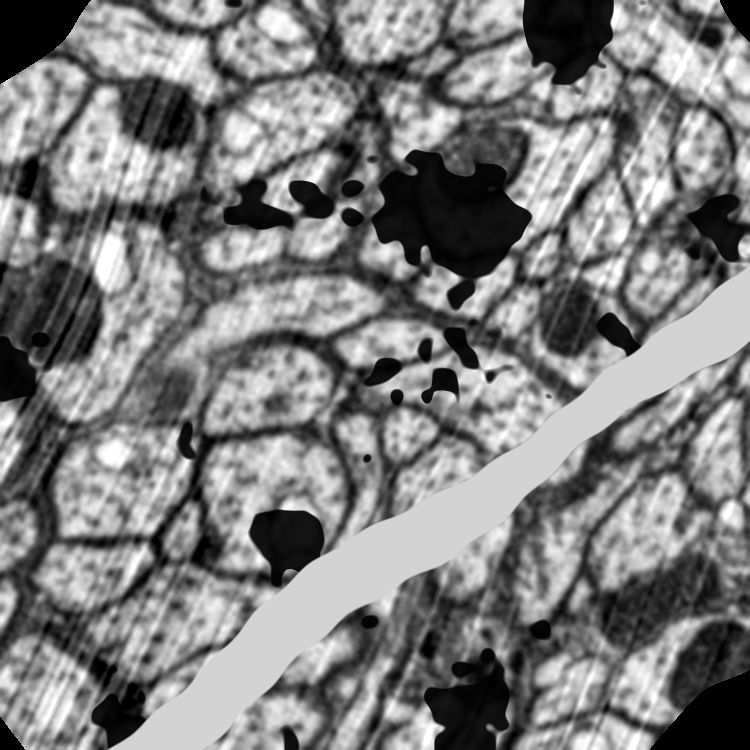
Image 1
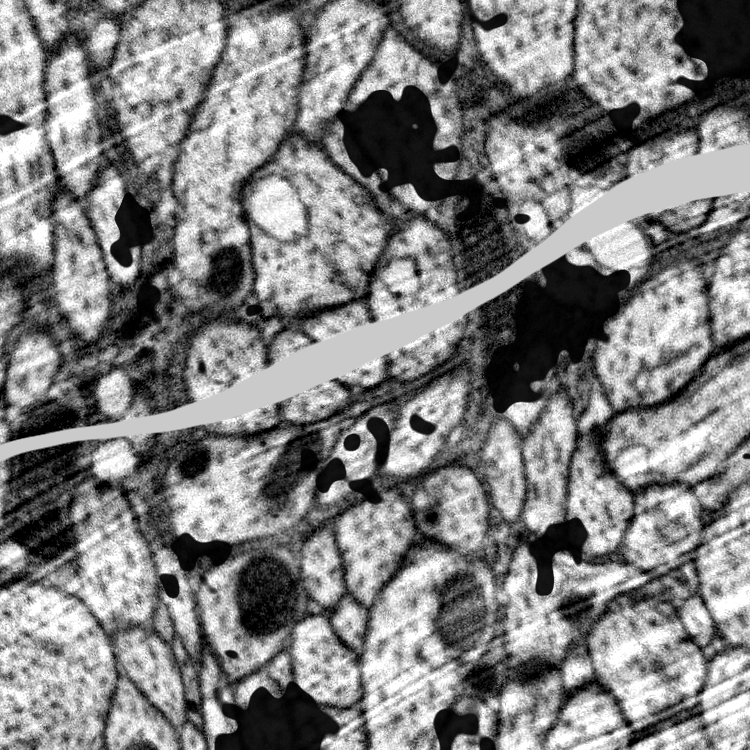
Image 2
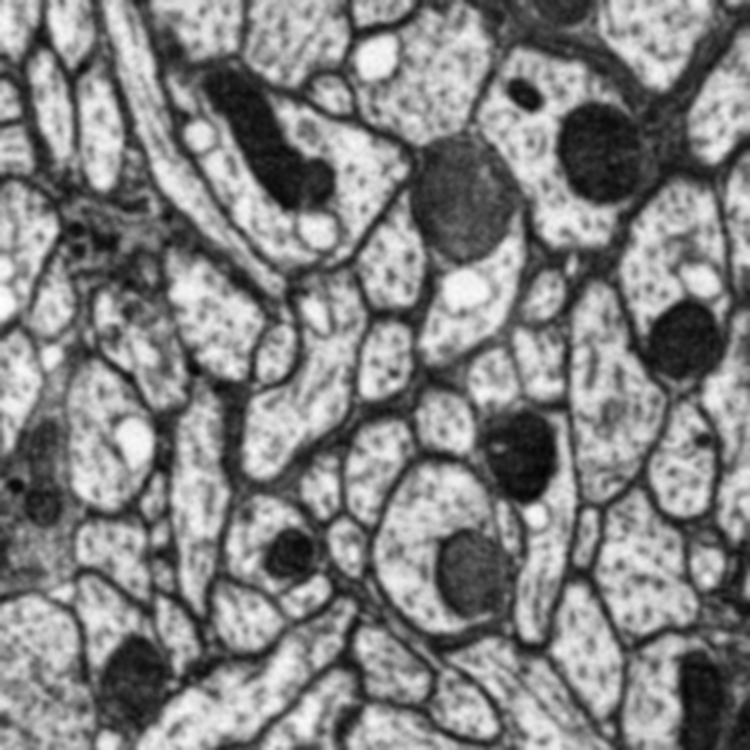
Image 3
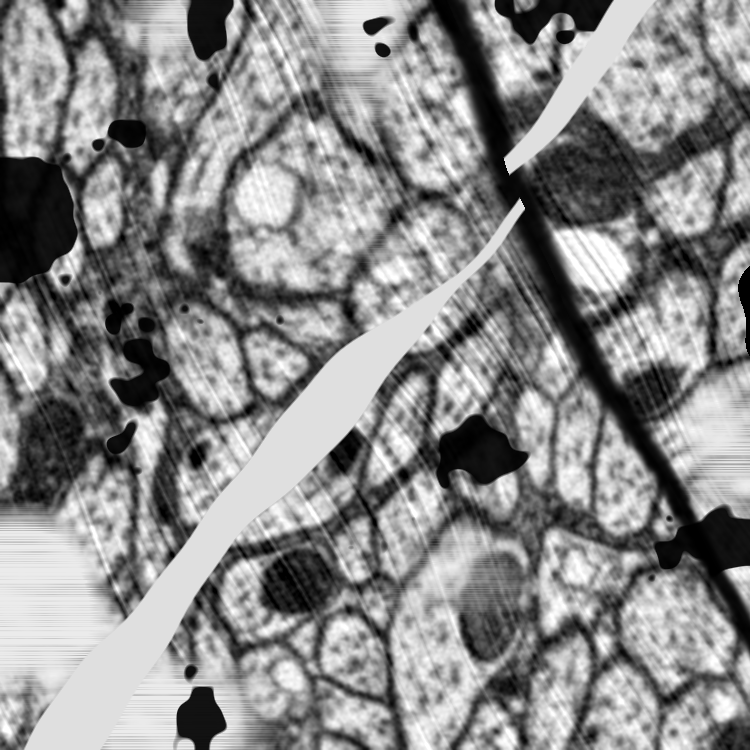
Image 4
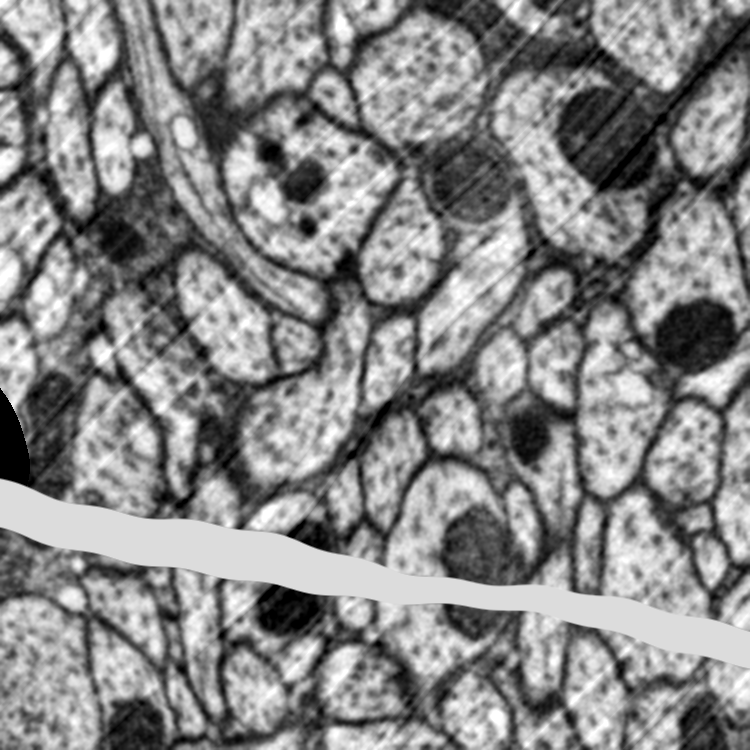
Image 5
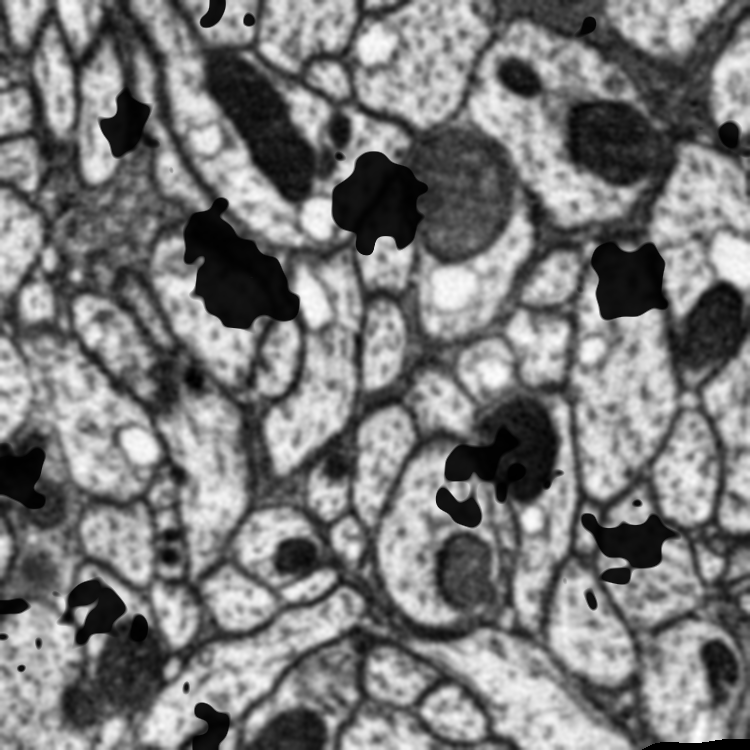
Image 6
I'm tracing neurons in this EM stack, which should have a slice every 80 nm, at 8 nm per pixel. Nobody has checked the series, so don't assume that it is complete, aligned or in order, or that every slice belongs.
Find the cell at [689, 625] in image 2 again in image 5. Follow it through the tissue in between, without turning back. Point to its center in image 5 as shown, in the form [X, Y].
[710, 556]

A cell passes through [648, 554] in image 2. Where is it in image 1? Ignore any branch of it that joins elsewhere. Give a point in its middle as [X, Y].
[246, 47]

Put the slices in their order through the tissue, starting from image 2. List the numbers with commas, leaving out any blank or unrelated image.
2, 4, 1, 5, 3, 6

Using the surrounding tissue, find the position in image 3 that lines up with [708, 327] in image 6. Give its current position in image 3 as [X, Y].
[680, 333]

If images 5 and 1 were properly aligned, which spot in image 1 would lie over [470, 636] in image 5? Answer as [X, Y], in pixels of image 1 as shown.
[519, 141]

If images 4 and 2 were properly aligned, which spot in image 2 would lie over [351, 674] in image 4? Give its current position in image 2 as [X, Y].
[330, 692]

